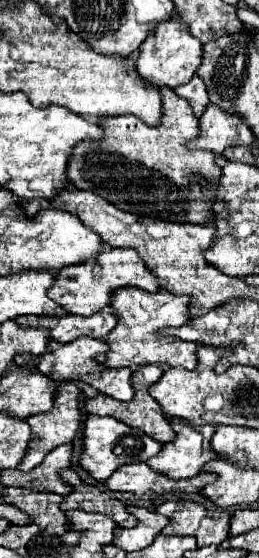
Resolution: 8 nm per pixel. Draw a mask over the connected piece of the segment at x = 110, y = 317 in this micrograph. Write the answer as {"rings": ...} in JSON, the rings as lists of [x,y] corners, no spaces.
{"rings":[[[98,312],[92,318],[84,318],[84,316],[62,316],[62,318],[54,318],[54,316],[18,316],[16,322],[20,326],[46,326],[50,328],[50,336],[56,342],[72,342],[80,336],[94,336],[94,338],[102,338],[106,336],[112,328],[116,328],[116,314],[112,312]]]}

